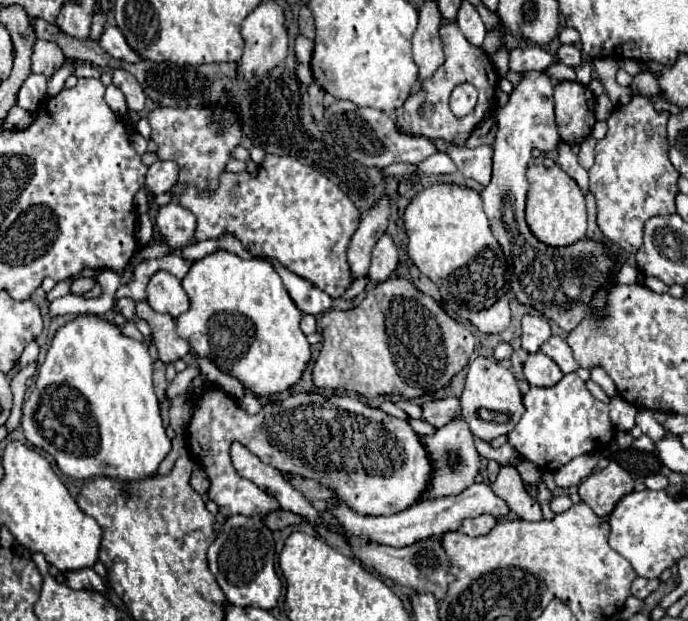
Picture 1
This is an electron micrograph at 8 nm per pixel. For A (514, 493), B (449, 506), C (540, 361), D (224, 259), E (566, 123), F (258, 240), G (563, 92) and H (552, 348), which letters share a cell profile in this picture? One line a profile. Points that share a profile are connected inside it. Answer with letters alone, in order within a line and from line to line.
A
B
C
D
E G
F
H

